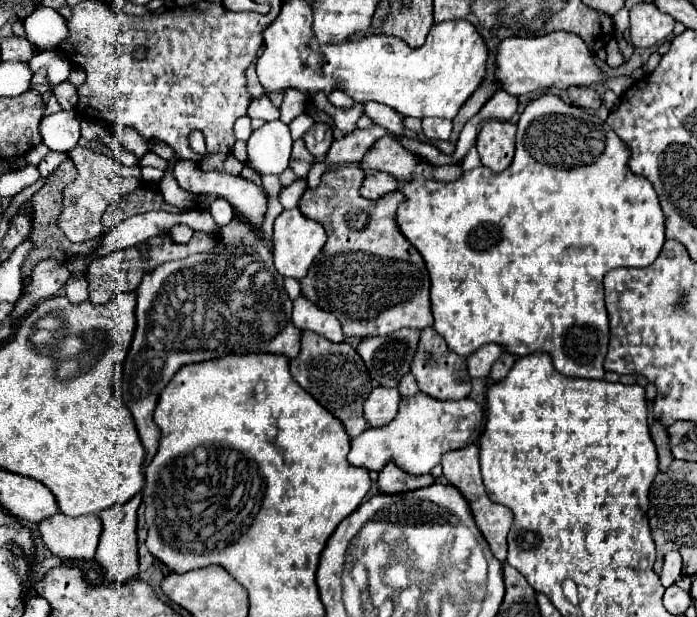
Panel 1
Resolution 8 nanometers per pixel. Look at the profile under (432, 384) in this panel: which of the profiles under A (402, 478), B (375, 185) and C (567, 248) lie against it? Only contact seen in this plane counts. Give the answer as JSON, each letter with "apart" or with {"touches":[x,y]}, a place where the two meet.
{"A":"apart","B":"apart","C":{"touches":[446,343]}}

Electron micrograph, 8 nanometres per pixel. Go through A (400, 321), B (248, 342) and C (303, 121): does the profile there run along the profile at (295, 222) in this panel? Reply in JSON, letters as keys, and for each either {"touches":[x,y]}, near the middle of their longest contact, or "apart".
{"A":{"touches":[323,230]},"B":{"touches":[275,265]},"C":"apart"}

